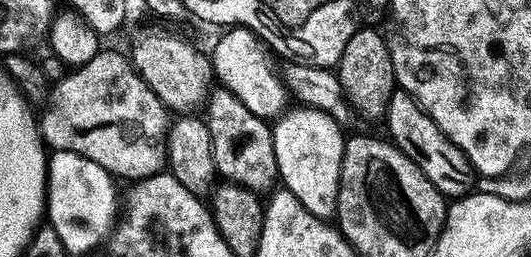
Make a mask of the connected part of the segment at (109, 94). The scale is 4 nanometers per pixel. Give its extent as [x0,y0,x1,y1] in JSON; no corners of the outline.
[38,48,170,179]

